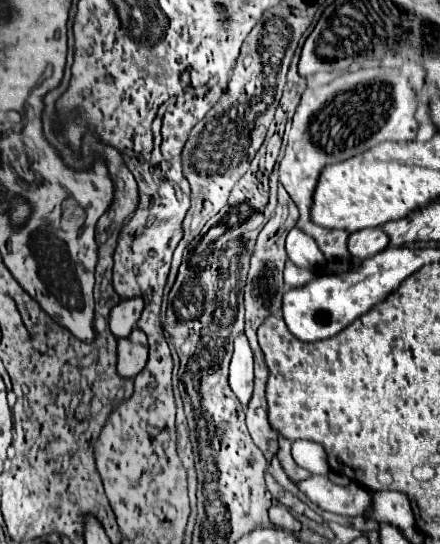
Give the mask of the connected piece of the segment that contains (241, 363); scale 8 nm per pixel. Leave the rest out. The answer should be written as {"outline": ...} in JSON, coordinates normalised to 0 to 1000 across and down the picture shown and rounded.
{"outline":[[[557,610],[534,621],[534,647],[520,673],[520,706],[548,743],[561,746],[575,721],[575,643]]]}

